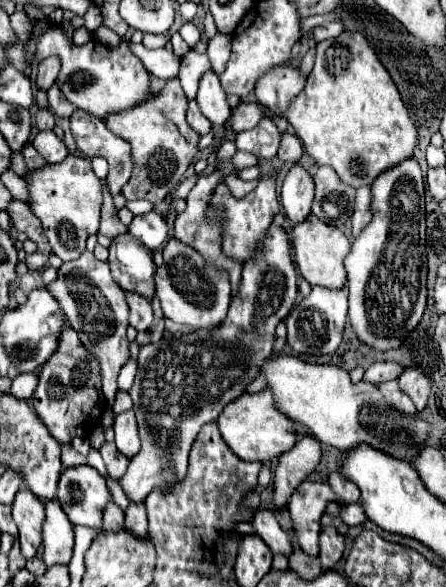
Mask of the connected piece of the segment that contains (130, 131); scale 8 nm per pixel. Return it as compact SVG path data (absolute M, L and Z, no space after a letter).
M174 77L166 81L166 87L160 93L152 93L152 99L146 99L144 103L138 103L128 111L120 111L104 119L106 127L124 141L128 141L132 147L134 169L130 181L122 187L122 195L126 197L126 201L144 199L150 203L160 203L180 183L182 175L186 173L188 165L196 155L196 145L200 139L200 135L192 131L186 121L182 131L182 119L186 119L186 105L188 99L182 91L180 79Z

